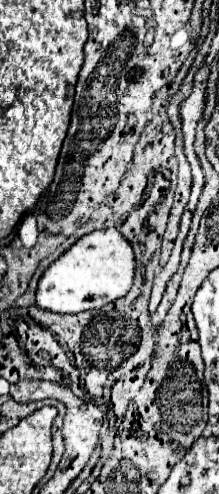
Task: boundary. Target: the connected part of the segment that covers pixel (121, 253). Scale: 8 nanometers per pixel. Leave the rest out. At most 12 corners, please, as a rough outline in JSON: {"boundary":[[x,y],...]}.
{"boundary":[[116,230],[76,240],[42,274],[36,306],[98,310],[132,286]]}

